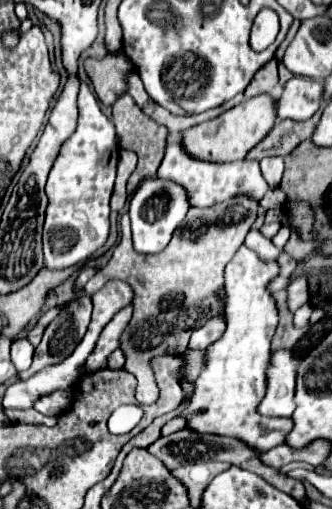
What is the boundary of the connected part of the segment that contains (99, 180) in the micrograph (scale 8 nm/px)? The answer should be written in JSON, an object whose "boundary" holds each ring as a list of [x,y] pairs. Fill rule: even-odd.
{"boundary":[[[81,81],[77,131],[61,145],[45,187],[45,193],[49,197],[43,227],[45,267],[71,267],[89,259],[97,249],[105,245],[110,231],[109,203],[117,175],[117,145],[119,143],[113,121],[103,115],[97,97],[89,91],[87,83]],[[61,237],[65,237],[65,243],[61,241]],[[57,243],[65,247],[57,247]]]}

